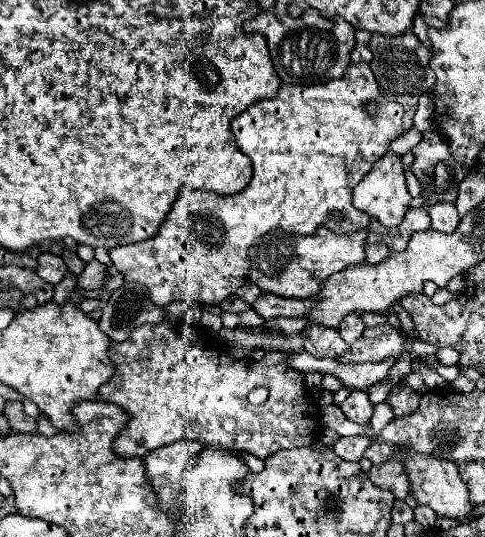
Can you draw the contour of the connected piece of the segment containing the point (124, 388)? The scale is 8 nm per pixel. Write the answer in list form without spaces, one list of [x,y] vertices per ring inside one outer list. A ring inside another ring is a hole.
[[[165,321],[157,325],[137,327],[129,335],[129,339],[111,343],[109,359],[115,365],[115,373],[109,383],[99,389],[99,395],[103,397],[103,401],[121,407],[129,415],[129,421],[113,441],[113,453],[123,459],[145,457],[153,449],[181,439],[193,439],[203,445],[215,445],[223,449],[237,449],[259,459],[267,459],[281,449],[309,447],[319,437],[321,409],[307,399],[303,373],[287,367],[285,355],[277,351],[265,353],[265,357],[257,363],[235,361],[221,349],[219,343],[201,341],[201,335],[197,335],[193,327],[179,329]],[[255,387],[269,389],[267,401],[259,407],[253,407],[247,401],[249,391]]]

